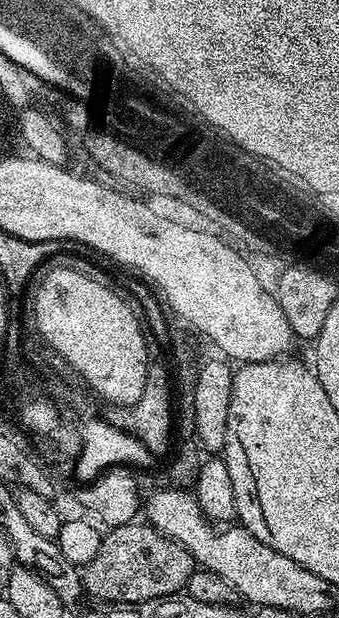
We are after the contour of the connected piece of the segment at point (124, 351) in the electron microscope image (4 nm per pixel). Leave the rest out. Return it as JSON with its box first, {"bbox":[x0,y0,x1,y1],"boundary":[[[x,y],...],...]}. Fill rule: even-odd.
{"bbox":[35,268,149,406],"boundary":[[[55,268],[35,292],[35,324],[43,341],[80,373],[90,391],[92,388],[108,400],[108,405],[126,406],[141,398],[149,367],[147,337],[134,307],[113,289],[75,268]]]}

